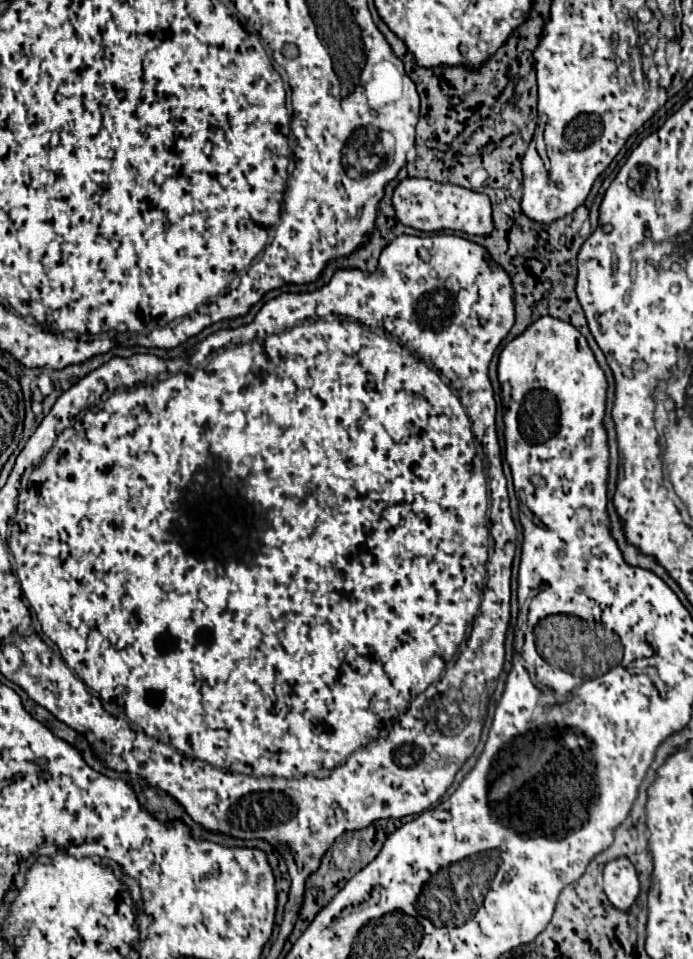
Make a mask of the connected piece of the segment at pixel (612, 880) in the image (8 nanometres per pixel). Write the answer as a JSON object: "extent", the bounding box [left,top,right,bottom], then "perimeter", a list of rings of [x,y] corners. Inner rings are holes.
{"extent":[604,856,638,910],"perimeter":[[[626,856],[610,860],[604,866],[604,892],[608,900],[620,910],[628,910],[628,906],[632,906],[632,902],[638,898],[638,876]]]}

